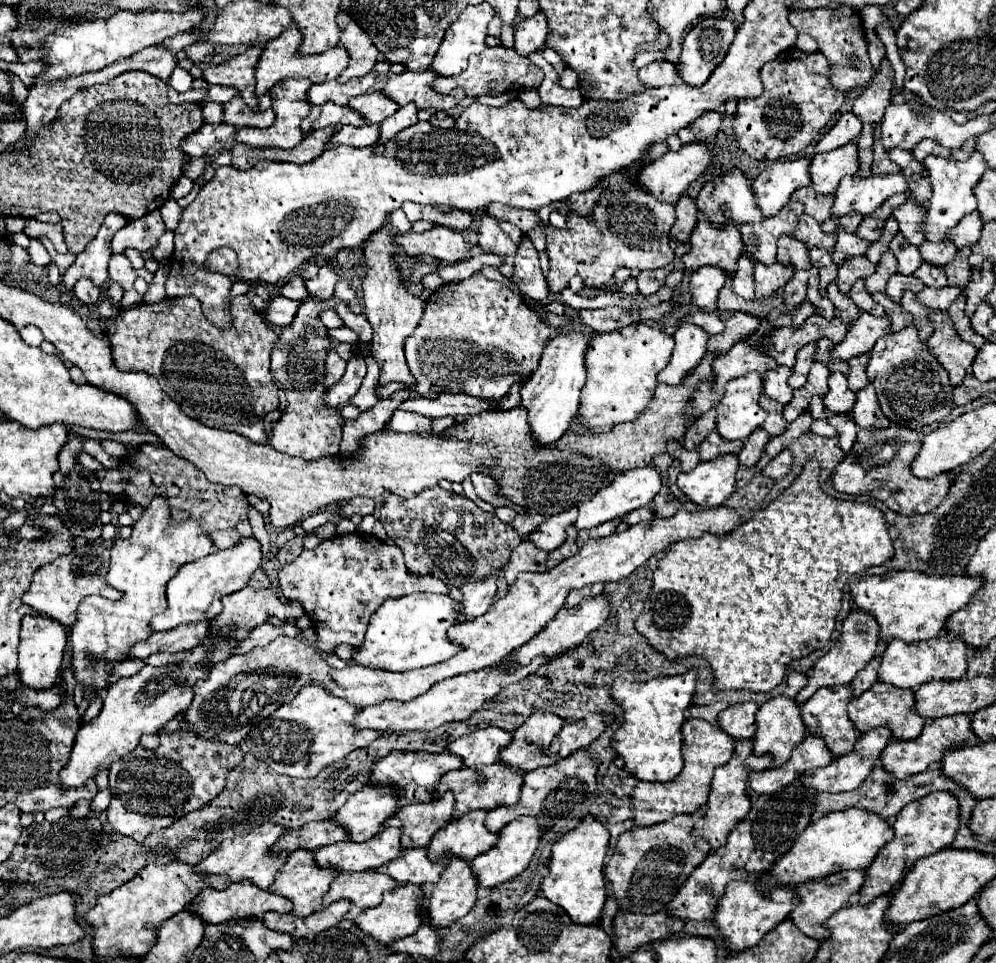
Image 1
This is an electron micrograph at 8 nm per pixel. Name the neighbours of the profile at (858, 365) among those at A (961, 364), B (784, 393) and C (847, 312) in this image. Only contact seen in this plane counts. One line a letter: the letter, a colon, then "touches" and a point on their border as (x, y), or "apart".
A: apart
B: apart
C: apart

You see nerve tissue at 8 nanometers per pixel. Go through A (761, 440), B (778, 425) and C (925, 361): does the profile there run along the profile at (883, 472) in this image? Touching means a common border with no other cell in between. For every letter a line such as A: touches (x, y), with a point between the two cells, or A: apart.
A: apart
B: apart
C: touches (906, 426)

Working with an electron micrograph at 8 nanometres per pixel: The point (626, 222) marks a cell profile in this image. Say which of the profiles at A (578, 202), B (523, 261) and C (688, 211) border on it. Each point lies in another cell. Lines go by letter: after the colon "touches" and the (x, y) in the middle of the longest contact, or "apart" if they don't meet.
A: touches (592, 210)
B: touches (548, 287)
C: touches (674, 221)

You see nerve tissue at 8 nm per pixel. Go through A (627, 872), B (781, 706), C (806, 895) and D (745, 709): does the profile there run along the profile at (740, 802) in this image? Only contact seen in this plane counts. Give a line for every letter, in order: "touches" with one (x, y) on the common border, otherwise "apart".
A: touches (701, 836)
B: touches (762, 753)
C: apart
D: touches (744, 739)

